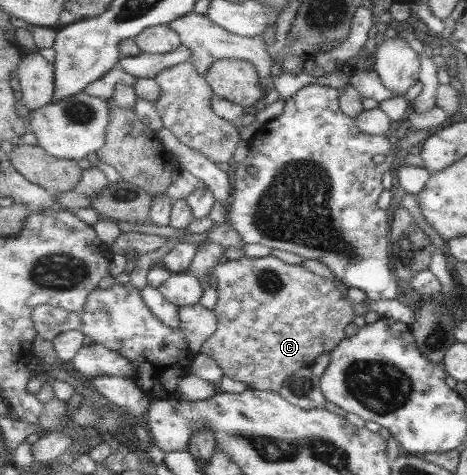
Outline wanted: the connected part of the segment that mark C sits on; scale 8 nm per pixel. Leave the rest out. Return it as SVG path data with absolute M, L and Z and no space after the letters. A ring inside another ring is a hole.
M243 256L215 266L219 301L215 308L218 317L216 332L202 347L201 352L218 361L224 375L258 390L279 390L290 376L306 367L313 367L323 354L331 354L346 338L344 328L356 318L349 299L340 294L334 281L318 276L303 264L288 264L276 256Z

